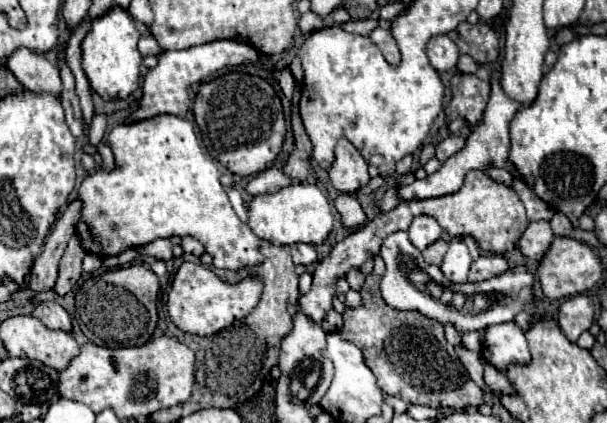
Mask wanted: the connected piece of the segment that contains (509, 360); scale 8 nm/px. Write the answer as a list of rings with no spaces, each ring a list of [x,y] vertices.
[[[516,322],[488,326],[482,344],[482,358],[504,374],[512,364],[530,364],[530,350],[524,330]]]

